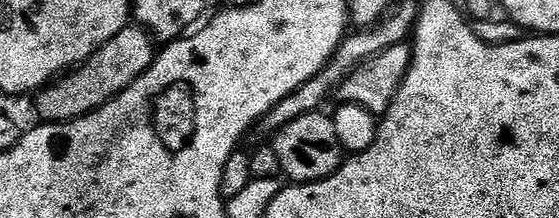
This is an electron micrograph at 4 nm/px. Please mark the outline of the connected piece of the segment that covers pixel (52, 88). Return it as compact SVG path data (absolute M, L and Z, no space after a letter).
M137 23L127 24L125 29L104 47L96 50L82 65L76 65L73 69L61 74L36 94L38 100L38 113L43 122L74 121L77 117L88 115L106 105L114 97L119 97L129 85L133 83L144 71L152 67L156 56L155 38L151 37L141 25Z

